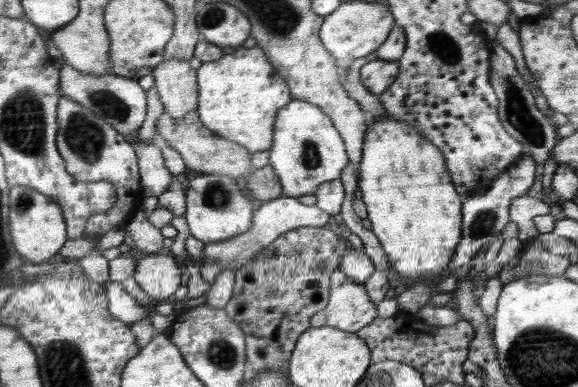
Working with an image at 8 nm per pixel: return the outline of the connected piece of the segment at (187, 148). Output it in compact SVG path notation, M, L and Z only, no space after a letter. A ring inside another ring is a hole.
M165 112L159 121L158 140L167 142L174 150L177 150L181 154L185 166L192 168L197 173L226 175L236 179L238 176L247 176L254 172L251 151L240 143L212 133L212 130L208 130L200 122L197 113L189 113L182 121L176 122Z

